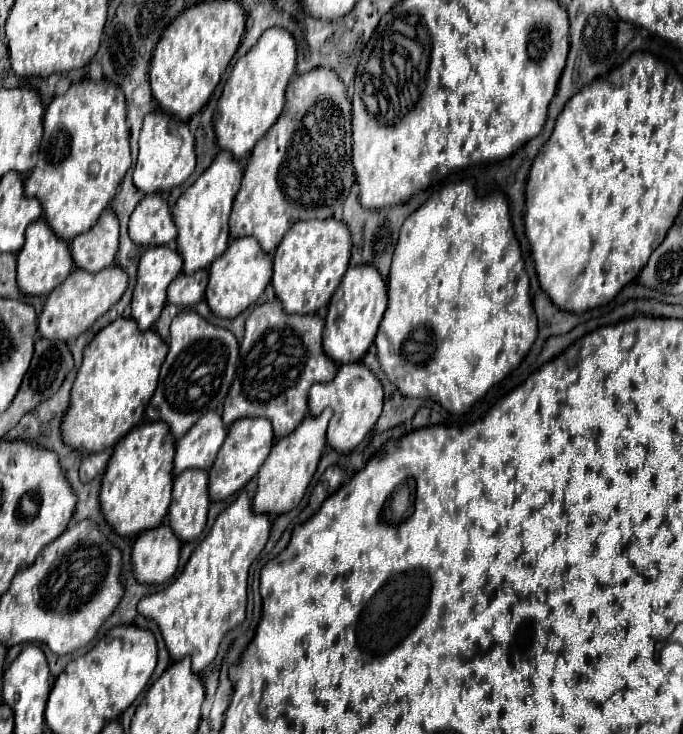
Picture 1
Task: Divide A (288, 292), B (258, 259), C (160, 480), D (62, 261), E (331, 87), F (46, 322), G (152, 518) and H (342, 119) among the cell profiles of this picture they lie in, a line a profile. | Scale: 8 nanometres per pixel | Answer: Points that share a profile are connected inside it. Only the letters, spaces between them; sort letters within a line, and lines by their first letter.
A
B
C G
D
E H
F

